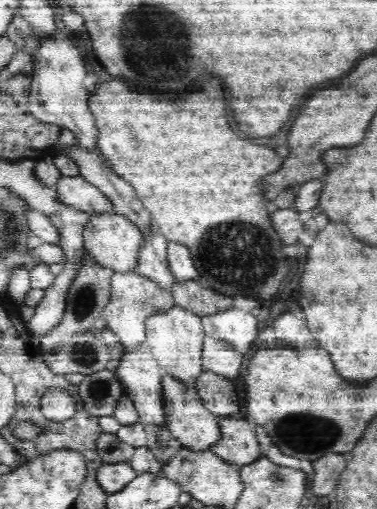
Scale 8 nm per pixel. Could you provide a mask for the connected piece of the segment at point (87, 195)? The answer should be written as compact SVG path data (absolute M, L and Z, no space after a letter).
M80 175L62 176L56 183L59 201L66 206L77 208L88 215L116 211L114 203Z

